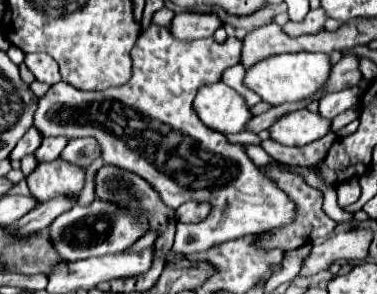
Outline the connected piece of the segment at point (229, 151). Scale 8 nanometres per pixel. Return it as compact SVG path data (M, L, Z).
M150 24L148 28L142 30L138 42L134 44L130 56L132 56L132 78L124 84L124 86L116 86L116 88L106 88L106 90L100 90L100 92L84 92L84 90L76 90L74 86L70 84L64 84L64 82L58 82L54 84L46 96L40 98L38 102L38 110L34 114L34 126L42 132L42 136L68 136L68 138L82 138L82 136L92 136L98 140L100 144L100 152L102 152L102 160L104 164L110 164L110 166L116 166L116 168L122 168L122 170L128 170L128 172L134 172L138 174L140 178L144 178L158 194L180 194L176 198L192 198L192 200L206 200L210 204L214 204L214 212L210 212L210 216L200 222L200 224L192 224L192 226L176 226L176 240L174 240L174 248L178 248L178 252L196 252L196 250L202 250L202 248L210 248L210 244L218 244L218 242L226 242L226 240L234 240L238 236L246 236L246 234L264 234L264 232L270 232L270 230L276 230L276 228L284 228L288 224L294 222L296 218L296 204L288 198L288 194L284 190L280 190L276 186L274 180L270 180L246 154L244 146L242 144L234 144L234 142L228 142L226 136L218 134L218 132L208 132L208 128L194 116L194 110L192 110L192 102L194 102L194 96L198 92L198 88L202 84L208 84L208 82L214 82L214 80L220 80L222 78L222 72L234 64L240 62L240 54L242 54L242 42L236 40L236 38L228 38L224 44L218 44L214 38L204 38L204 40L178 40L174 36L170 36L170 26L158 26L158 24Z

